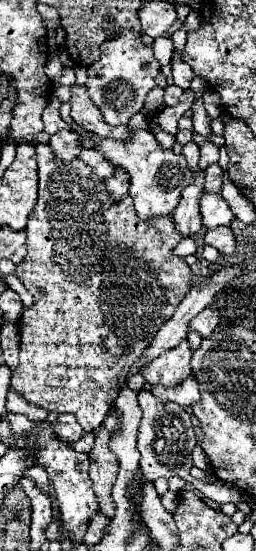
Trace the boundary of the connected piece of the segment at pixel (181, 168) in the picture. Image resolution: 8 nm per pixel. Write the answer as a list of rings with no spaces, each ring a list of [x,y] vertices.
[[[134,131],[130,143],[102,139],[102,137],[94,137],[94,141],[96,149],[104,153],[108,161],[112,161],[116,167],[124,167],[130,173],[132,177],[130,197],[134,199],[136,213],[142,221],[170,215],[180,201],[182,189],[194,181],[194,173],[188,167],[184,155],[176,155],[172,149],[164,149],[162,145],[158,145],[158,141],[150,131]]]

